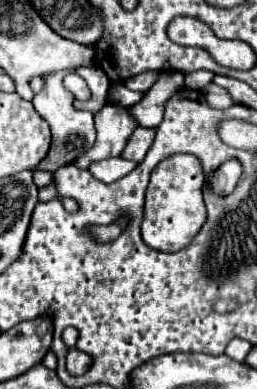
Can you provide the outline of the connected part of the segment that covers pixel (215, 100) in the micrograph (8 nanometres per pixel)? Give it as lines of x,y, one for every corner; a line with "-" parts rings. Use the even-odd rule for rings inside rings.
210,83
206,89
204,89
204,95
208,99
208,103
214,107
214,109
228,109
234,105
230,93
226,89
220,89
218,85

